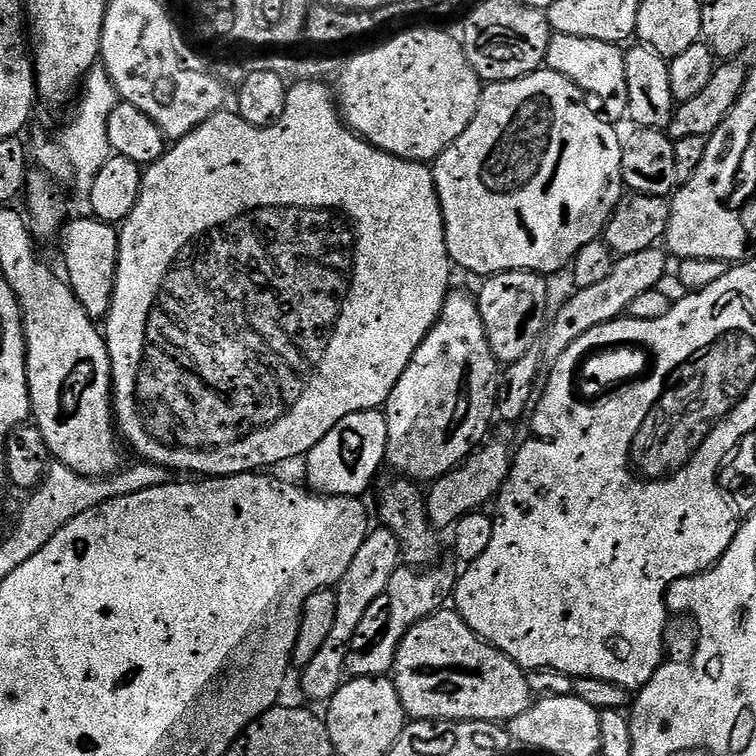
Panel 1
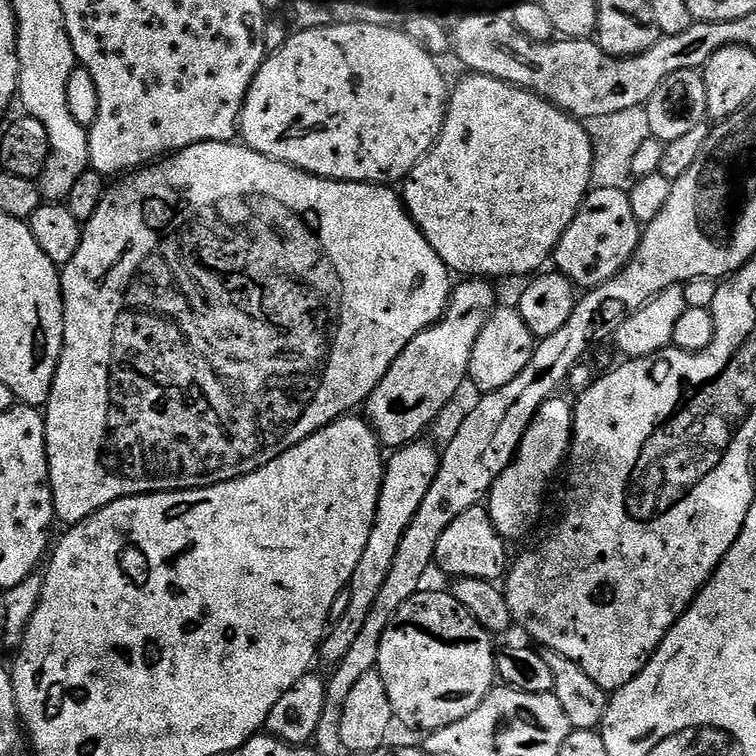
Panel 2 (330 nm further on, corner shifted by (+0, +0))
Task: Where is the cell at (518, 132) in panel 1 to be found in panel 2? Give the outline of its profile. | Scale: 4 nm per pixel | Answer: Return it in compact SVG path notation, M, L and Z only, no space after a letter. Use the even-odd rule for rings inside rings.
M464 74L451 89L448 98L448 112L444 115L444 128L432 151L421 160L420 165L406 177L402 184L404 207L412 215L412 221L420 227L426 242L434 246L438 258L442 258L448 271L464 278L493 278L492 276L524 276L531 277L545 267L544 263L553 259L562 234L574 222L582 202L587 198L593 187L593 141L585 125L575 116L569 116L560 108L556 108L548 100L543 100L537 92L529 92L516 84L507 84L498 78Z

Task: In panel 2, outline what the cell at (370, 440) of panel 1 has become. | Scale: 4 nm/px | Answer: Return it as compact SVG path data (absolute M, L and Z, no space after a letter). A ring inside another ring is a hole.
M484 278L461 279L453 287L444 317L432 328L422 330L422 334L418 334L418 338L414 338L414 342L410 342L406 350L402 350L402 354L398 354L394 366L386 370L386 378L382 378L380 385L368 395L366 416L385 449L405 448L407 444L419 441L423 437L420 435L443 414L444 407L459 394L460 387L466 384L474 342L478 342L478 334L482 334L482 326L486 326L486 322L498 307L496 292L488 284L491 283Z

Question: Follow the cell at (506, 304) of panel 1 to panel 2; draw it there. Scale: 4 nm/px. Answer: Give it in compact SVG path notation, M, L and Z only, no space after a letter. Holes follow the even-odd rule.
M497 307L492 317L482 326L482 334L478 334L478 342L474 342L474 350L468 367L468 380L483 394L502 390L502 386L510 386L522 370L526 370L526 362L536 353L537 337L532 335L530 326L522 322L522 314L515 307Z

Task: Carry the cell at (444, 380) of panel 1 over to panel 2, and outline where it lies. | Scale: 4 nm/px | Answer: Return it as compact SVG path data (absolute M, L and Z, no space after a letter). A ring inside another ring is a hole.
M413 442L405 448L395 449L387 457L384 470L384 482L378 500L378 510L374 514L374 526L370 530L370 539L366 542L366 550L362 550L362 558L358 558L358 570L354 570L352 581L346 591L350 594L350 607L346 614L331 625L330 631L320 641L318 653L319 663L335 666L346 658L350 646L362 631L370 610L374 610L374 598L382 590L386 578L390 578L390 566L394 566L394 554L398 554L398 546L402 542L402 534L406 534L406 526L418 514L418 506L422 506L422 498L426 498L426 490L430 490L430 482L438 474L440 452L432 449L425 442Z

